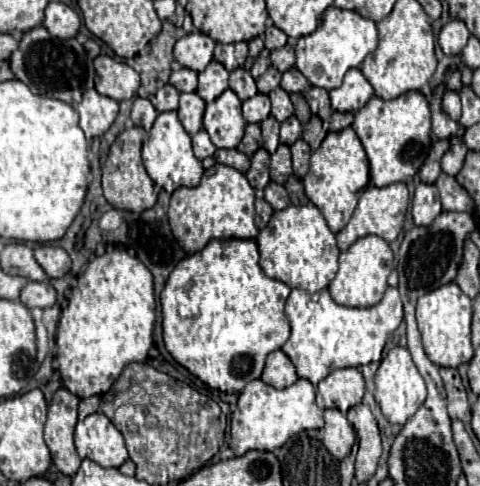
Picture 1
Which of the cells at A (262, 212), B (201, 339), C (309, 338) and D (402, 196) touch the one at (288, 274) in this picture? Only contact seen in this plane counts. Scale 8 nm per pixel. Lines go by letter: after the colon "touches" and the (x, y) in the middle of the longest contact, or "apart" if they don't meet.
A: touches (267, 222)
B: touches (263, 269)
C: touches (308, 290)
D: touches (336, 242)

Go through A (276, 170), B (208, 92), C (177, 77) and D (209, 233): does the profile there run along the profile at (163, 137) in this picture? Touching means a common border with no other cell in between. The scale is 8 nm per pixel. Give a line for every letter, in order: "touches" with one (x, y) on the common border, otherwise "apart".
A: apart
B: apart
C: apart
D: touches (189, 186)

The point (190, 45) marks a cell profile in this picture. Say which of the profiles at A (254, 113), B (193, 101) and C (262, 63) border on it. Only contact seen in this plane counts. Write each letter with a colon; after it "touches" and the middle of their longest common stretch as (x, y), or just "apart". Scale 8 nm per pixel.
A: apart
B: apart
C: apart

